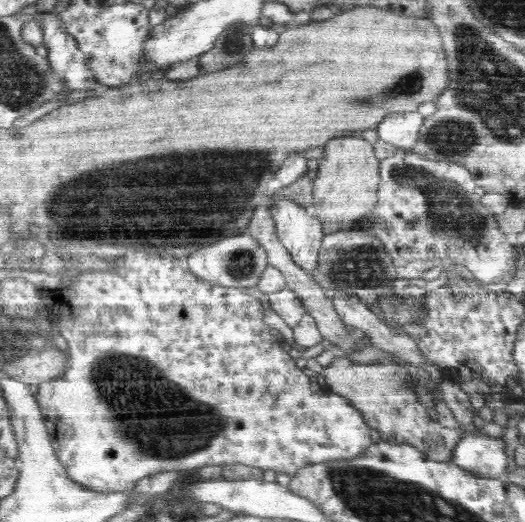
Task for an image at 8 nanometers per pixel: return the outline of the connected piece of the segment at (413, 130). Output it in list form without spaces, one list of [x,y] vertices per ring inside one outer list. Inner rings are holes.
[[[417,110],[390,114],[377,125],[378,137],[397,148],[409,150],[418,141],[424,118]]]

